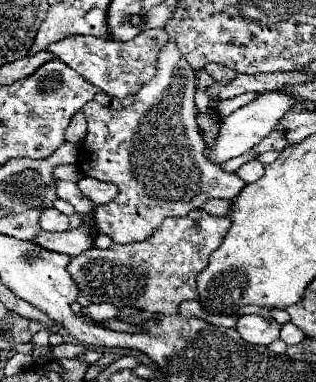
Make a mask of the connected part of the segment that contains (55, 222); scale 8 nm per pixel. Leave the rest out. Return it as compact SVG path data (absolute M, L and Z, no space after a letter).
M50 207L42 213L40 217L40 227L44 231L66 231L68 229L68 217L64 213L60 213L58 209Z

